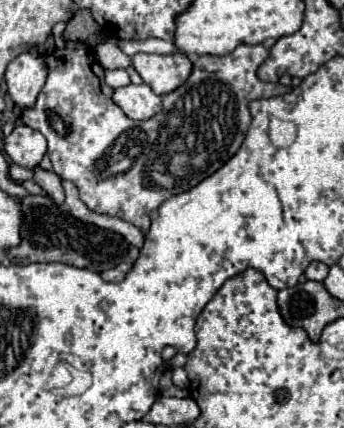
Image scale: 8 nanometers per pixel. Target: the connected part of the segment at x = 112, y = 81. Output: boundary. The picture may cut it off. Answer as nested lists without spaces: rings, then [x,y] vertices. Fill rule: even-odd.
[[[114,69],[114,71],[106,73],[106,83],[110,87],[118,89],[118,87],[126,87],[130,83],[130,77],[128,77],[128,73],[124,69]]]

